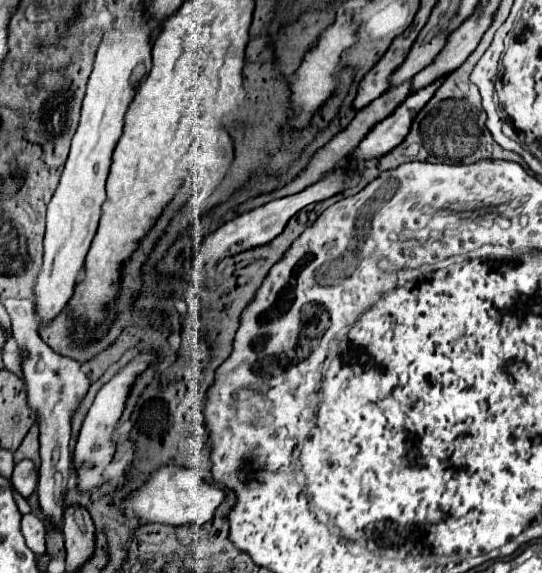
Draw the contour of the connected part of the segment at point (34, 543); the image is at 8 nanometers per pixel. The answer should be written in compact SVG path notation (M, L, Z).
M25 514L21 518L21 532L27 540L27 546L35 552L35 554L45 554L45 528L39 522L39 518L33 518L31 514Z

